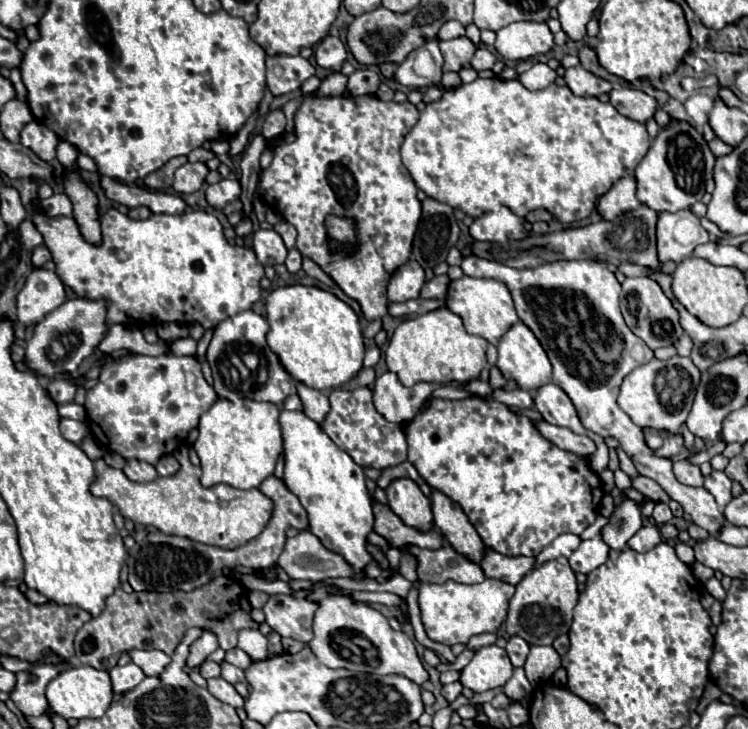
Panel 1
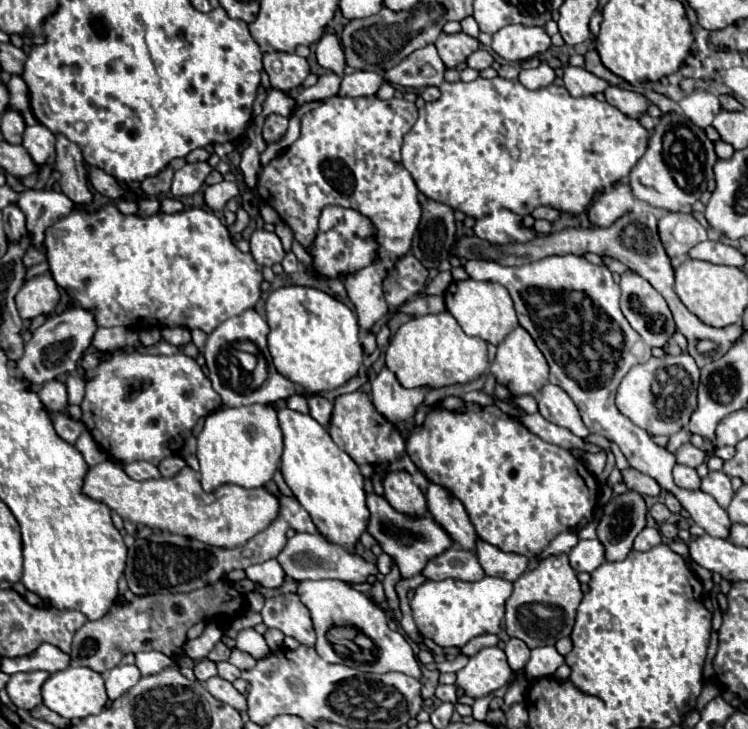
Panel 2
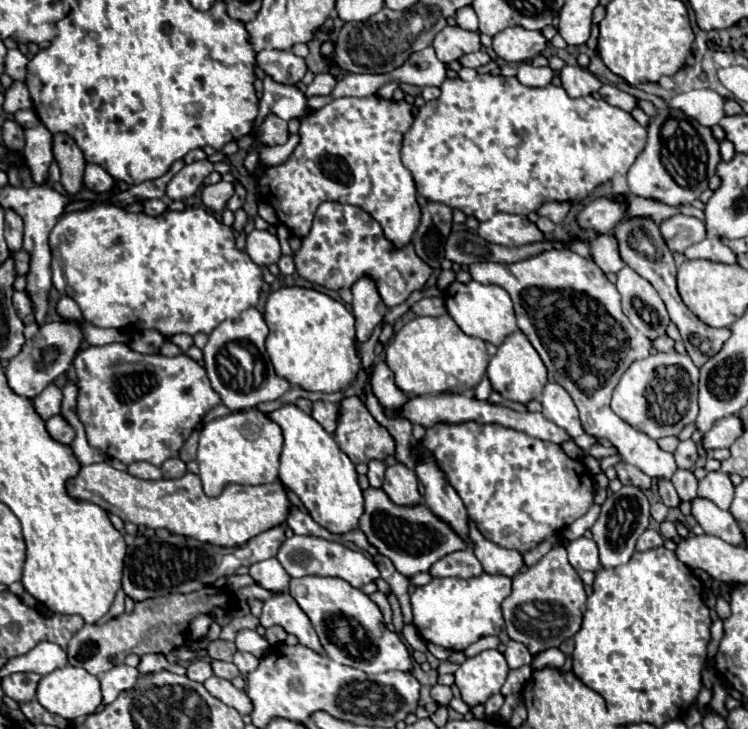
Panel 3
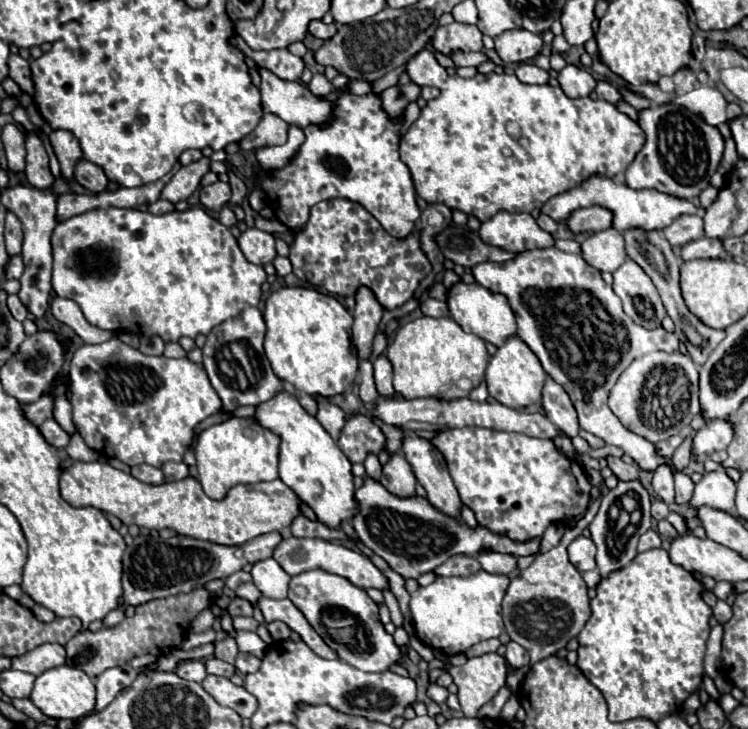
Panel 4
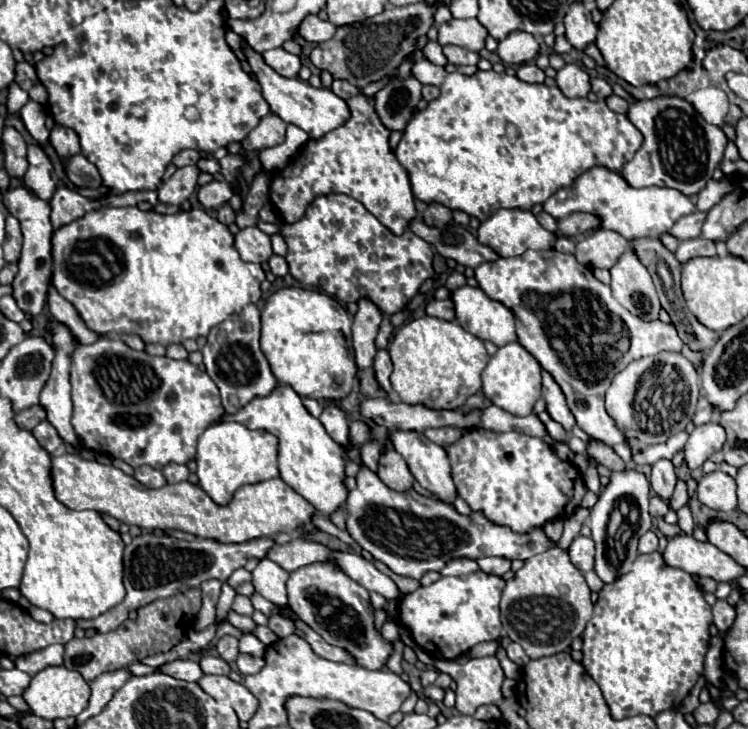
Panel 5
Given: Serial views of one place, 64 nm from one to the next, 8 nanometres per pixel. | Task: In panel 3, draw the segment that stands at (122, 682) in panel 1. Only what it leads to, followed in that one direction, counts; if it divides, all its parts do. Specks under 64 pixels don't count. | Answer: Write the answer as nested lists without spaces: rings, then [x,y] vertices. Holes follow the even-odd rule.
[[[120,664],[108,672],[104,672],[100,676],[100,684],[102,684],[102,698],[104,704],[110,704],[112,700],[116,700],[116,696],[120,692],[126,692],[128,688],[134,688],[136,680],[138,680],[138,670],[126,664]]]

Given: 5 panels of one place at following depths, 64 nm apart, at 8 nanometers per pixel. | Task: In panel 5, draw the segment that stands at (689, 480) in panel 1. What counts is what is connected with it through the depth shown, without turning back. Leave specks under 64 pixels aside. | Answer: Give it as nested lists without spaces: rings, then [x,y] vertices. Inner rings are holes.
[[[678,480],[674,496],[670,498],[670,508],[672,510],[680,510],[686,502],[688,502],[688,484],[684,480]]]

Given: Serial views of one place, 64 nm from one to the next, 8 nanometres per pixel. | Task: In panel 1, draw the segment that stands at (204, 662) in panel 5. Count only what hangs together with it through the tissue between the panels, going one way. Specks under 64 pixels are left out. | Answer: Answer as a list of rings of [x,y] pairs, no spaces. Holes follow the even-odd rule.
[[[222,662],[222,678],[230,684],[236,684],[236,682],[246,682],[246,676],[244,676],[244,670],[242,668],[236,668],[228,662]]]

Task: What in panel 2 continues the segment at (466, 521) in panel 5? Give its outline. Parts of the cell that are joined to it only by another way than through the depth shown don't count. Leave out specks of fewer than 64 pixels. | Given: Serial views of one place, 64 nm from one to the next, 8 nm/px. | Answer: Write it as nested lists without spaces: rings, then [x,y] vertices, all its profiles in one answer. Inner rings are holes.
[[[368,494],[366,498],[368,510],[370,510],[370,524],[368,524],[368,532],[380,542],[382,550],[386,554],[390,554],[398,568],[402,578],[412,578],[416,574],[422,572],[422,568],[426,566],[426,562],[438,554],[442,554],[446,548],[452,546],[450,536],[444,532],[444,528],[440,524],[436,524],[432,518],[408,518],[400,512],[396,512],[386,498],[376,496],[376,494]]]

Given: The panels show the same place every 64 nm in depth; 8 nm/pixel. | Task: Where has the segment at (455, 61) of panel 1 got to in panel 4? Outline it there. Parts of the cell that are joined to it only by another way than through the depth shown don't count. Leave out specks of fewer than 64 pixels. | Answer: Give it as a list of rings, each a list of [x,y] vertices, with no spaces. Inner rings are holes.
[[[452,22],[450,26],[440,26],[432,38],[436,52],[452,56],[454,52],[472,52],[482,50],[482,32],[478,26],[464,26]]]

